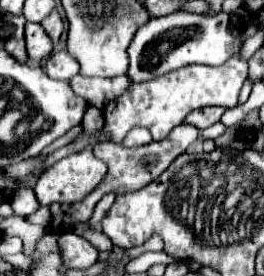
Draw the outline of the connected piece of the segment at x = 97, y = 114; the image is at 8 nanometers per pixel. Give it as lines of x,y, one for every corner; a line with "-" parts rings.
88,105
87,111
85,112
83,118
83,134
92,134
97,130
101,129
104,124
104,115
103,111

